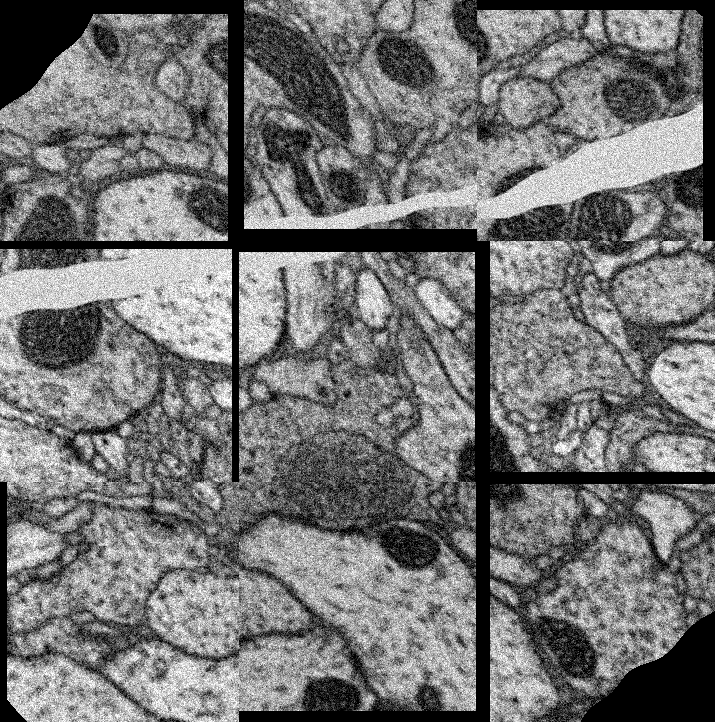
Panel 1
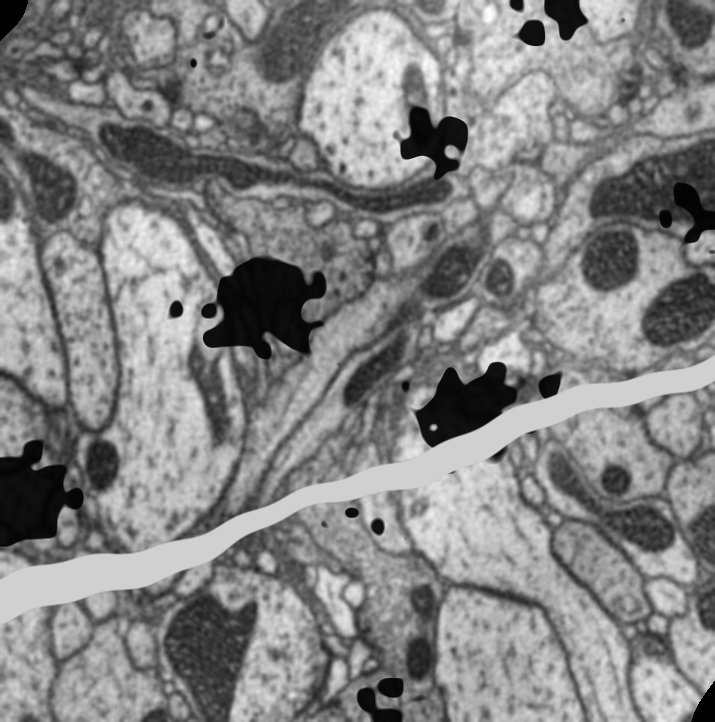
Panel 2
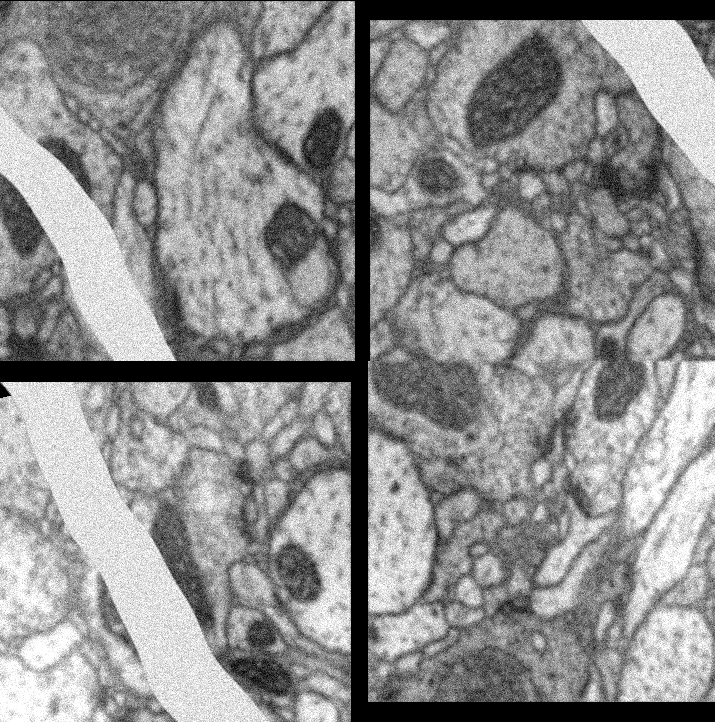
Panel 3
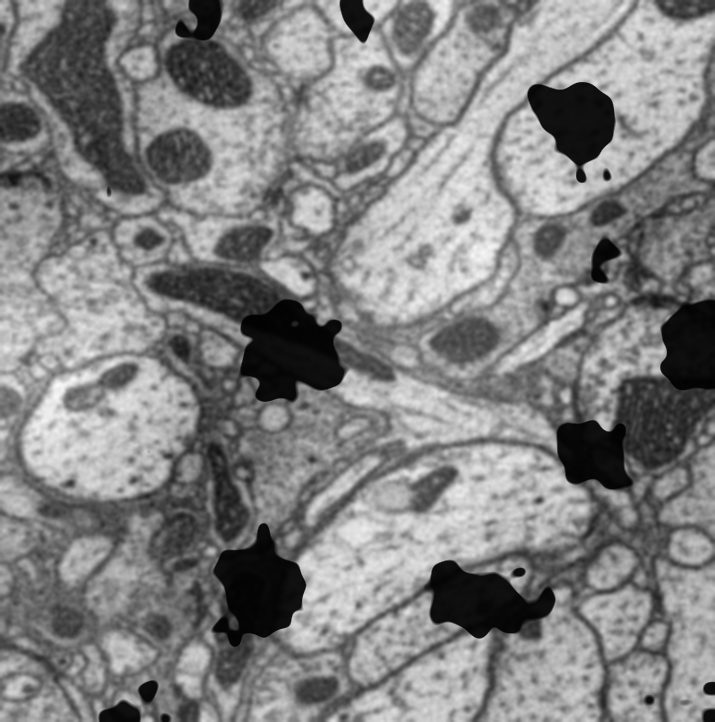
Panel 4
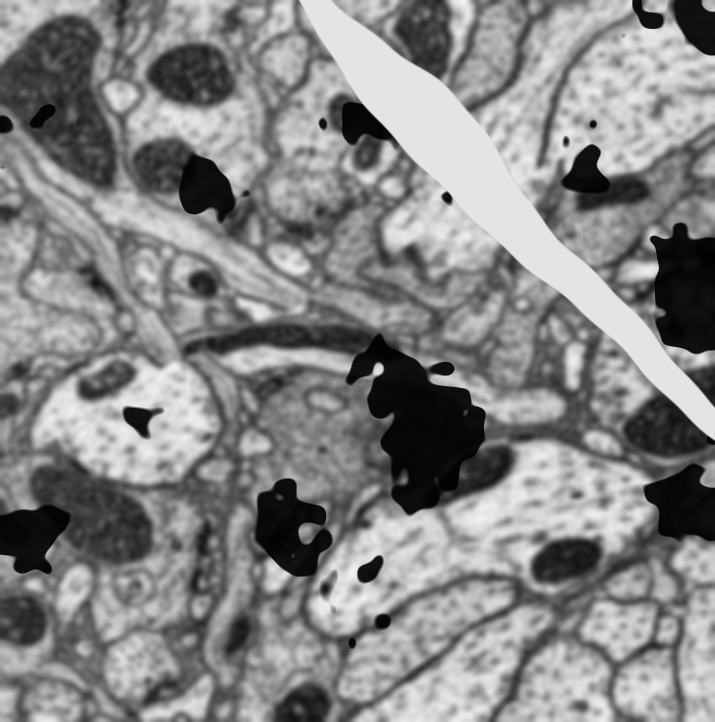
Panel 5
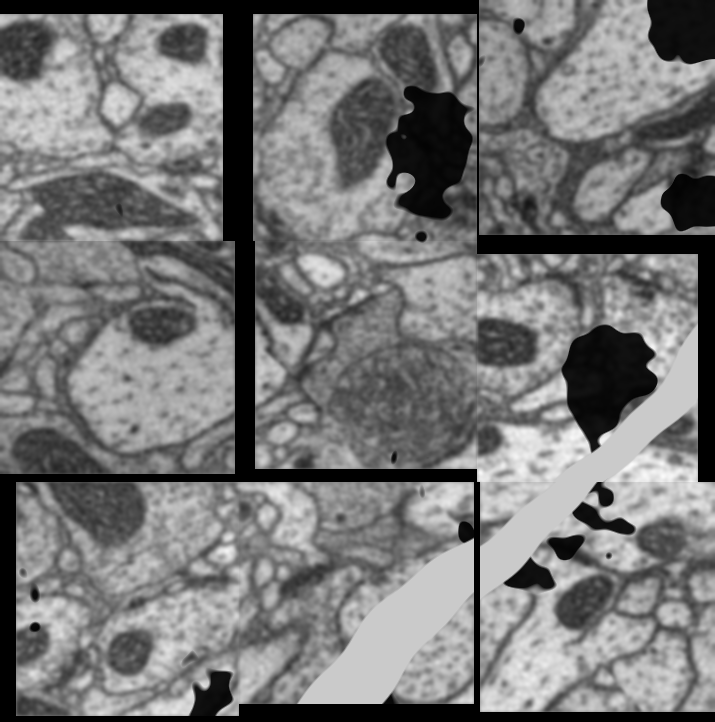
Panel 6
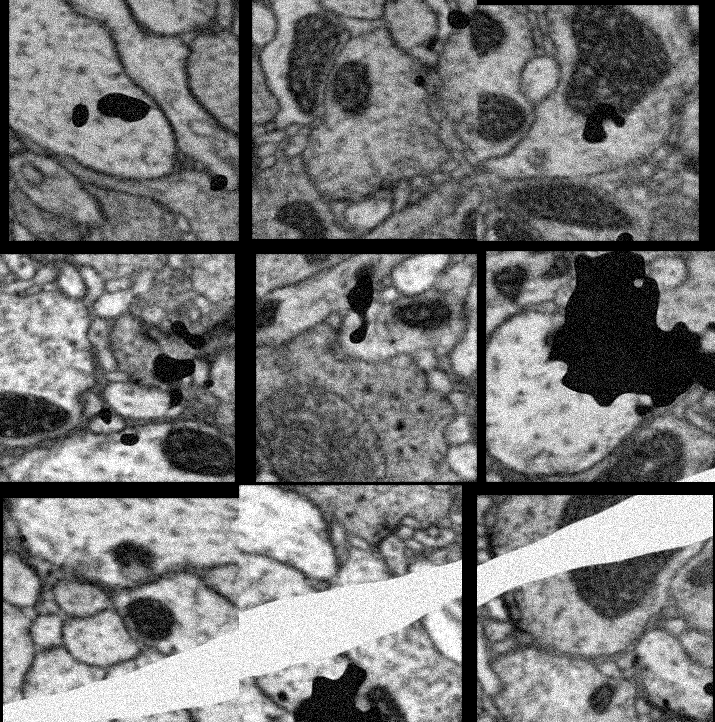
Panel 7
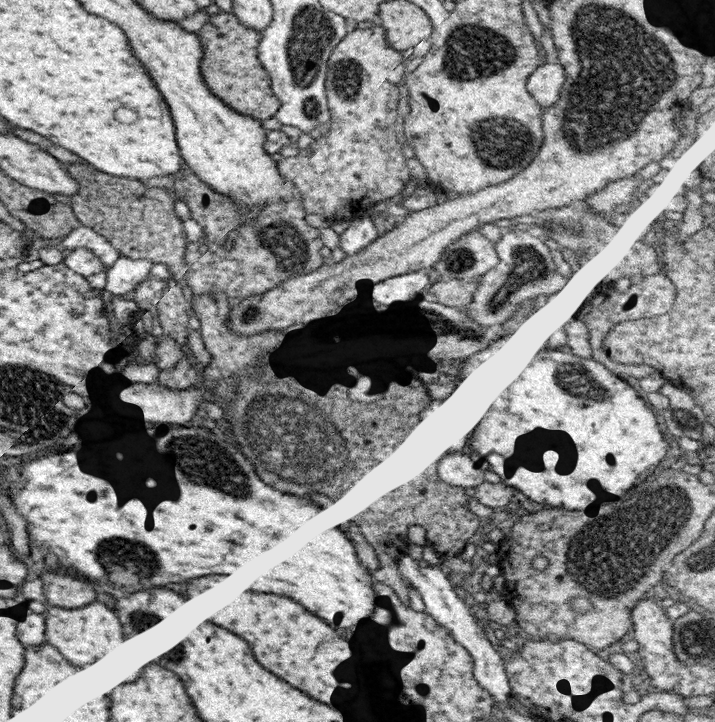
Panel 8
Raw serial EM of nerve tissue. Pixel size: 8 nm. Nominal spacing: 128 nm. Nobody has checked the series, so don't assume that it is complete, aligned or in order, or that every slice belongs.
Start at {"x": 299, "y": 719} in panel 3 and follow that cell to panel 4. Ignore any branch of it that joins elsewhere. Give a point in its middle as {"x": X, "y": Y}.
{"x": 296, "y": 275}

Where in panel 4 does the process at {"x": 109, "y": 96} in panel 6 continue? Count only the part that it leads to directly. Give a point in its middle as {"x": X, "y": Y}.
{"x": 142, "y": 63}

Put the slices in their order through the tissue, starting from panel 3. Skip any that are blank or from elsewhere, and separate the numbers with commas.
3, 6, 1, 7, 8, 5, 2, 4

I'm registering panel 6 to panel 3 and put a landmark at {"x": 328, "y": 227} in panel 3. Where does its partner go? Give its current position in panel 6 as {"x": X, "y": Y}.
{"x": 678, "y": 572}

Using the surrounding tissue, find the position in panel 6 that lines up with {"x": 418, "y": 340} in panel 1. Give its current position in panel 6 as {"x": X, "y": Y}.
{"x": 367, "y": 258}

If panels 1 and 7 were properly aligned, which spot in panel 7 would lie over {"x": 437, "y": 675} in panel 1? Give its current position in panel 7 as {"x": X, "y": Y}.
{"x": 73, "y": 530}

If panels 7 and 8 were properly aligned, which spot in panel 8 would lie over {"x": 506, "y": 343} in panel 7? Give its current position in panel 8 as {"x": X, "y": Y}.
{"x": 483, "y": 350}

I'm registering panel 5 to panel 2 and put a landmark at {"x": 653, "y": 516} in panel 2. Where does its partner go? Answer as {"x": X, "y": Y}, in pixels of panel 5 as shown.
{"x": 411, "y": 18}

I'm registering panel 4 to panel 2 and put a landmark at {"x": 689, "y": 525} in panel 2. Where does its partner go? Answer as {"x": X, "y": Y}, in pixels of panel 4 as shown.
{"x": 393, "y": 0}

